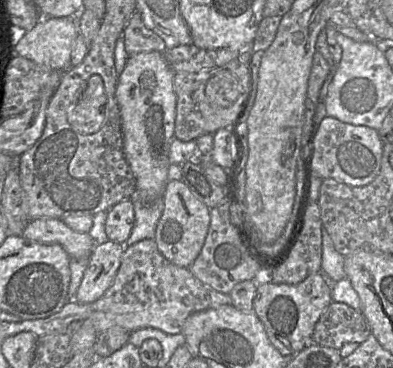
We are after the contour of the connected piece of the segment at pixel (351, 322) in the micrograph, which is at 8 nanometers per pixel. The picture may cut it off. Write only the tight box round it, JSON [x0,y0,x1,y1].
[312,300,370,349]

